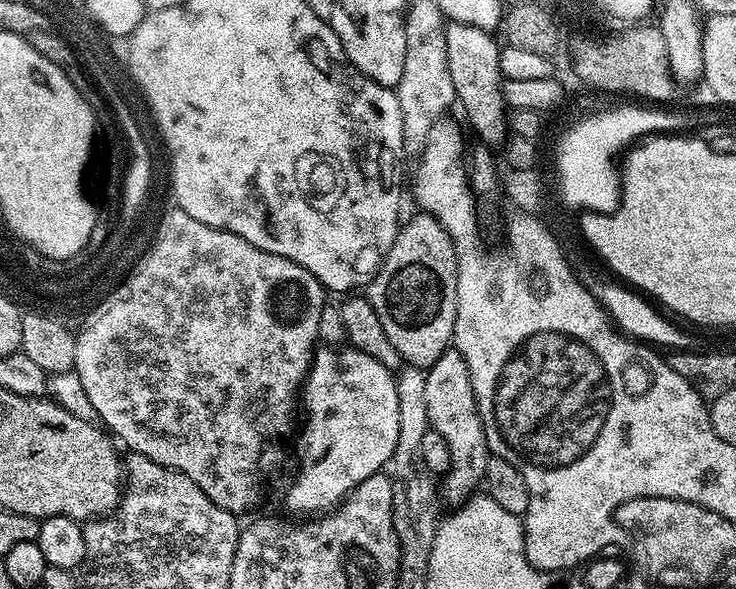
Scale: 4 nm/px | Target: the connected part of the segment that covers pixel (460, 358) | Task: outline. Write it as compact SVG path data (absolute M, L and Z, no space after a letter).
M455 350L442 353L438 362L434 362L432 367L427 369L425 390L426 414L431 431L446 438L446 446L450 452L448 471L442 476L442 496L443 499L445 496L452 506L459 506L481 487L490 455L484 427L480 415L476 412L476 399L470 386L470 376L463 354Z

